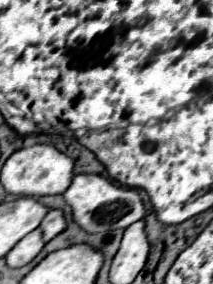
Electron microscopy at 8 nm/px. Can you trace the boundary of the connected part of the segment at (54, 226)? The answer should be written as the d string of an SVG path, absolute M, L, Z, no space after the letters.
M60 209L48 211L46 217L40 223L40 229L42 229L46 241L50 241L52 237L56 237L60 231L64 231L64 227L66 227L66 221L64 221L64 215L62 215Z

